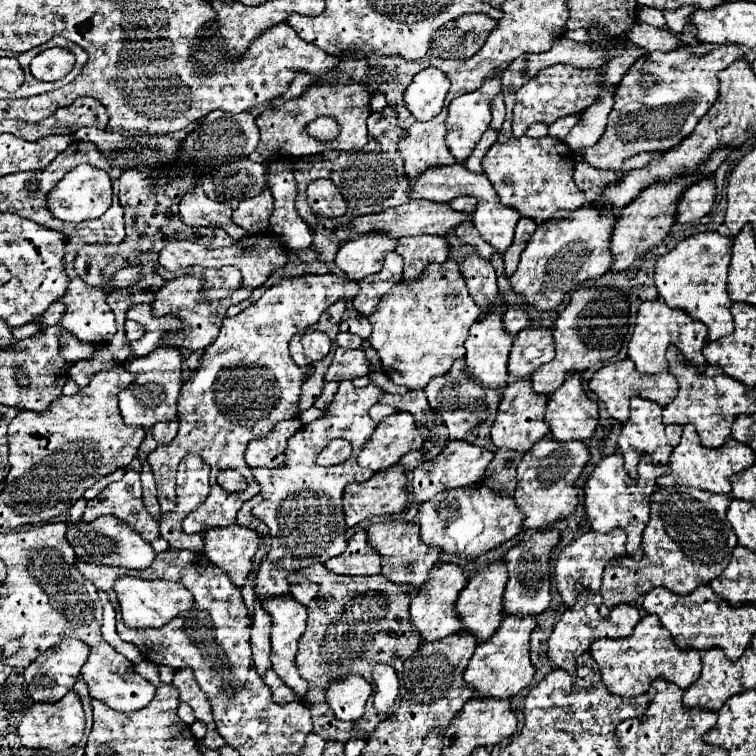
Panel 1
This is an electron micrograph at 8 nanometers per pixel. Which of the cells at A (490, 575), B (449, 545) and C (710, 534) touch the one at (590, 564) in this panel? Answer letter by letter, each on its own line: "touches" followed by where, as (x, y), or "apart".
A: apart
B: apart
C: touches (605, 568)

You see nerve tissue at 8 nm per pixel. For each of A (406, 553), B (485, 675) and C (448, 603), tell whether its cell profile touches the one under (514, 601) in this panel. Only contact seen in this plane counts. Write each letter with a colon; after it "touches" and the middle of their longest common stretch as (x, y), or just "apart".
A: apart
B: touches (520, 615)
C: apart

